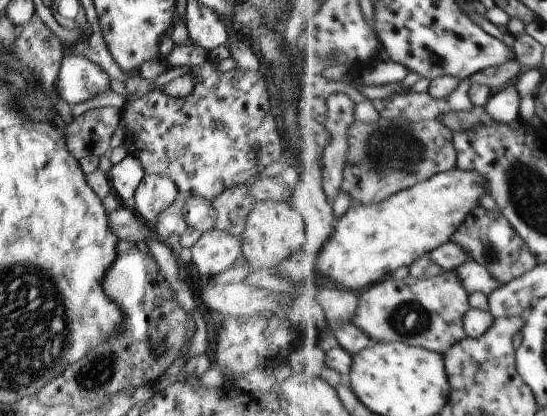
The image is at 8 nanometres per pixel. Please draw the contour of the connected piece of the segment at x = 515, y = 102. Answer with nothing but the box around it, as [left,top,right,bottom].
[485,84,521,125]

